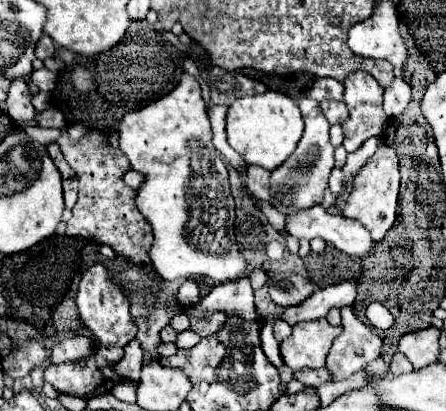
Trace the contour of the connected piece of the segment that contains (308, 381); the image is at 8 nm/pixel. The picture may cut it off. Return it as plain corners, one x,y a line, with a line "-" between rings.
326,367
322,369
304,369
304,371
296,371
294,379
302,381
306,387
318,387
320,383
326,383
330,379

